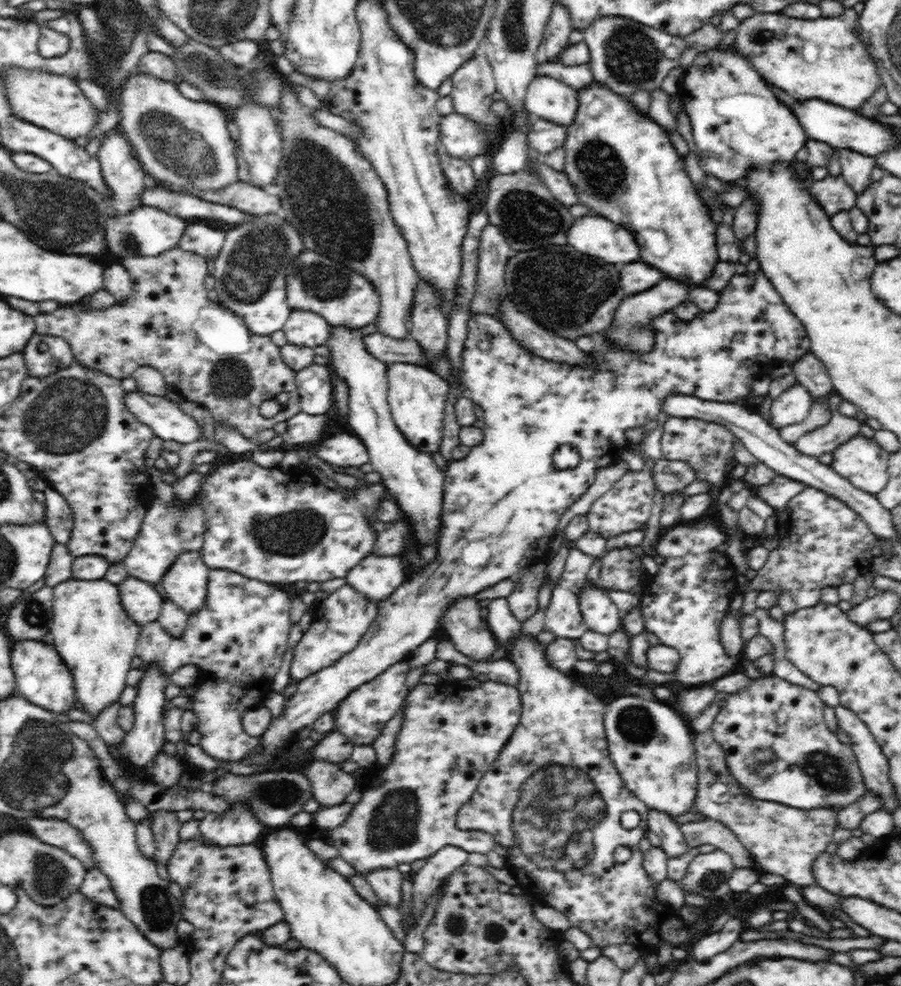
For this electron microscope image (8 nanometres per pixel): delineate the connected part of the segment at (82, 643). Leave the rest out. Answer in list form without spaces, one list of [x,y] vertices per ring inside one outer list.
[[[70,577],[53,589],[53,624],[50,630],[53,645],[72,673],[75,699],[82,704],[84,712],[96,718],[104,708],[118,702],[126,688],[132,658],[137,656],[141,626],[134,623],[124,610],[118,585],[105,578],[80,580]]]

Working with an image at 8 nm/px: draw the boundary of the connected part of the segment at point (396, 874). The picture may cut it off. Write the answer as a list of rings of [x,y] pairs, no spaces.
[[[374,868],[365,876],[381,902],[398,909],[402,900],[403,874],[397,868]]]

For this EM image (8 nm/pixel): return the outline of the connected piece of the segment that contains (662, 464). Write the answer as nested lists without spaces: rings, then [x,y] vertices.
[[[664,458],[655,462],[652,478],[655,487],[665,494],[683,491],[697,480],[696,471],[686,461],[671,461]]]

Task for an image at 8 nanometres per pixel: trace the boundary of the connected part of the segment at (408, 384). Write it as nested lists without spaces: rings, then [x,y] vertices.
[[[394,362],[387,367],[387,399],[391,406],[391,415],[408,442],[420,452],[432,456],[440,453],[442,430],[444,428],[444,405],[450,391],[449,384],[434,370],[418,364]]]

